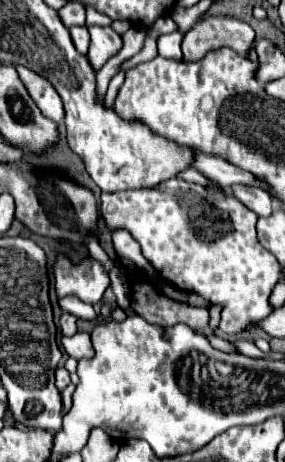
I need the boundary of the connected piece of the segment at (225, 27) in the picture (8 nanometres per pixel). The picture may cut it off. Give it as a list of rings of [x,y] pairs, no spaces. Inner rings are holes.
[[[207,16],[183,36],[183,58],[187,58],[187,62],[197,62],[209,50],[219,50],[223,46],[247,56],[253,40],[255,32],[247,22],[227,16]]]

